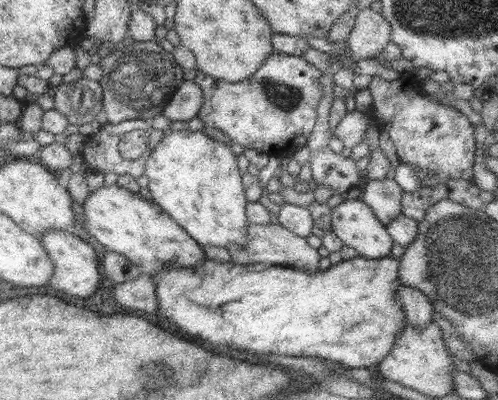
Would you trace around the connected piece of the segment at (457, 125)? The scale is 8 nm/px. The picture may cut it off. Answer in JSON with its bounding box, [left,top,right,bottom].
[367,71,479,187]

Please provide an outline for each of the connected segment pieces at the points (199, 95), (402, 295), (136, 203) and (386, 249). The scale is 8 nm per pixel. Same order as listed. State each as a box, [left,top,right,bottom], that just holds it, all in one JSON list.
[[162,81,203,121],[395,284,435,328],[83,183,206,275],[330,198,395,259]]

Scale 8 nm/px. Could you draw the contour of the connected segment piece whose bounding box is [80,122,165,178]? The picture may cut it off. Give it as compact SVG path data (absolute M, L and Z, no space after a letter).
M122 122L120 124L104 123L98 132L86 139L80 156L85 159L90 169L103 173L114 172L118 176L128 174L138 178L145 174L146 159L165 135L162 130L151 125L148 126L147 132L150 134L150 144L144 154L137 159L128 160L124 159L118 151L120 139L124 134Z

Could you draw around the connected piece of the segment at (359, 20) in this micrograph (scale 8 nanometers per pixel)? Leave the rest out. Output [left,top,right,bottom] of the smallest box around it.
[347,7,392,60]

